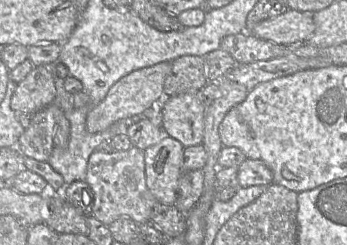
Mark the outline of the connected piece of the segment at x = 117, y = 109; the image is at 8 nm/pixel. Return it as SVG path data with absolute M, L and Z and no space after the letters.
M164 61L150 67L132 71L118 80L109 89L105 98L87 114L87 131L90 133L102 132L117 121L140 115L153 104L160 103L164 99L163 85L171 71L171 62Z

